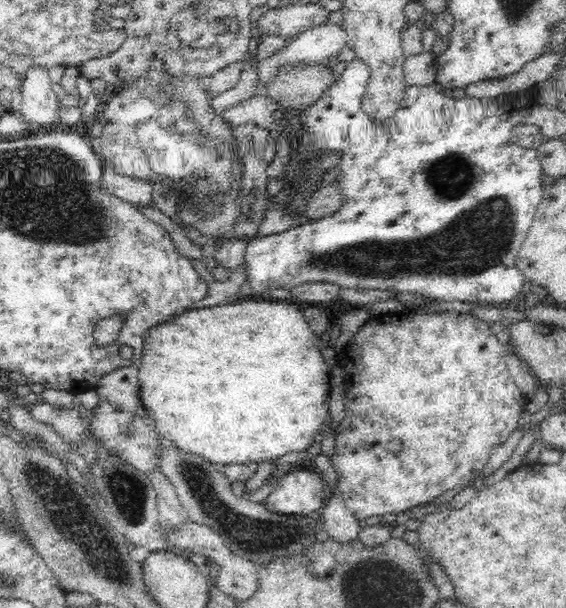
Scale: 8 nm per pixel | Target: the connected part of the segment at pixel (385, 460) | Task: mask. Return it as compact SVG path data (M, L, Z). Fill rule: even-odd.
M455 310L429 313L404 311L403 315L381 314L372 316L355 333L351 345L338 353L339 365L345 375L345 417L336 432L336 446L331 461L336 471L337 488L342 492L345 505L358 520L375 517L376 515L395 515L403 511L408 512L415 505L431 502L449 489L453 489L453 487L477 483L493 448L503 443L514 429L520 427L518 421L521 413L526 410L528 396L517 388L514 379L509 374L505 348L489 327L489 322ZM393 439L400 440L404 445L398 454L387 452L385 448L386 443L393 441Z

